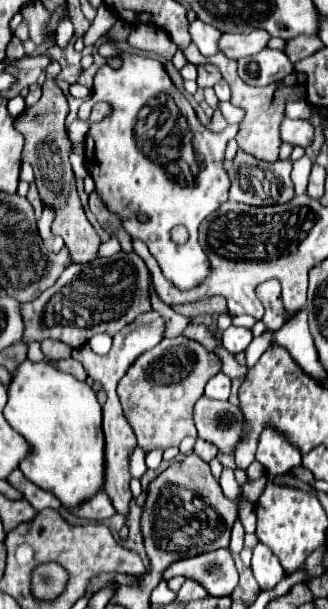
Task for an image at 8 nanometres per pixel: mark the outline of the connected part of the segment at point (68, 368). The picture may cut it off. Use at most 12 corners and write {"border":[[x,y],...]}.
{"border":[[73,360],[53,362],[55,368],[73,374],[77,380],[85,380],[85,368]]}

